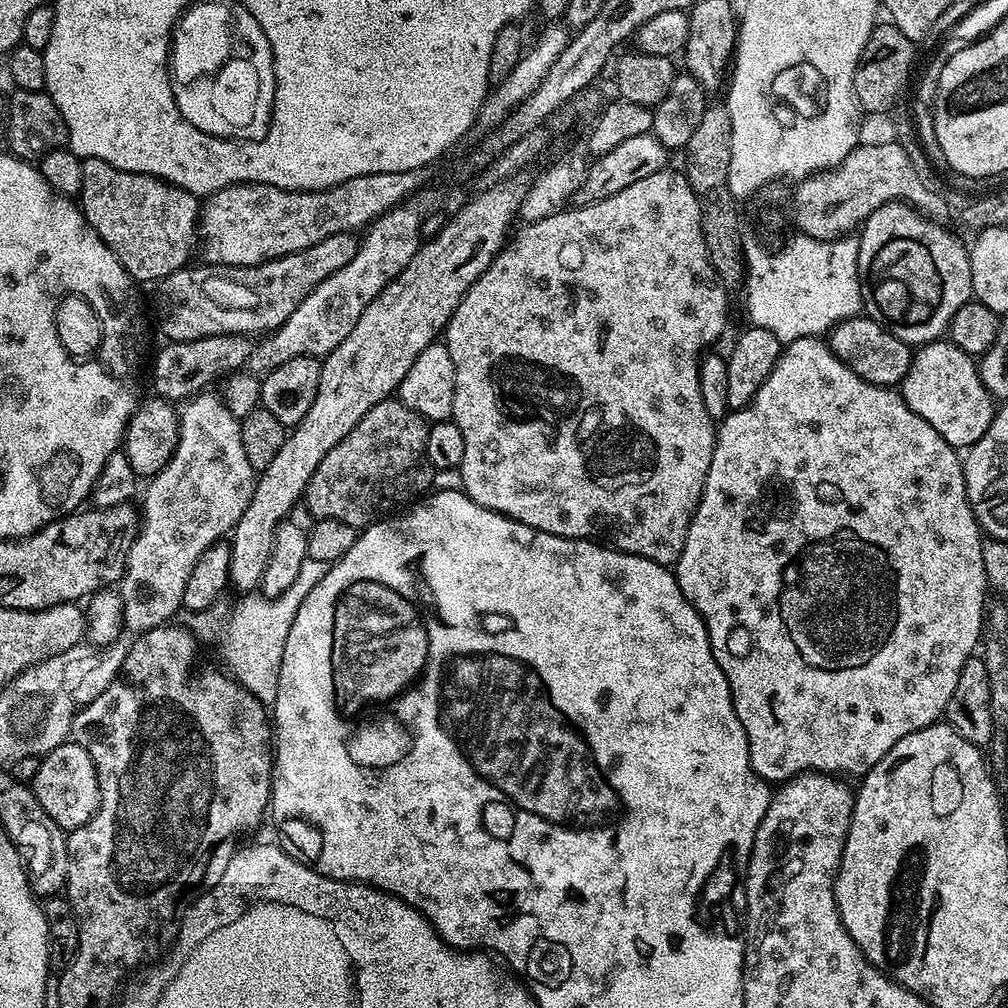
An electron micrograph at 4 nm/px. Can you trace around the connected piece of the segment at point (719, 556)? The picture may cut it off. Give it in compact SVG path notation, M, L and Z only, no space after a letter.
M807 336L801 340L795 340L793 344L787 345L781 351L774 370L766 378L762 390L758 390L758 394L753 398L751 404L746 408L729 411L728 415L719 421L716 449L712 455L710 470L706 474L704 492L700 495L700 504L696 508L696 513L693 514L688 527L686 546L674 565L674 575L678 586L685 598L692 603L696 613L703 618L714 658L720 669L726 674L726 682L732 691L732 705L738 714L738 722L742 722L742 730L746 730L750 762L754 771L760 775L761 780L765 782L773 782L772 780L787 782L795 776L803 776L806 772L823 772L840 778L863 777L864 773L869 772L897 742L906 738L906 734L914 734L918 730L928 728L945 715L950 702L950 694L954 694L954 686L958 686L958 674L962 674L962 666L974 655L982 640L984 613L986 611L984 588L989 587L988 575L982 562L983 545L984 540L982 539L980 525L976 523L972 504L968 501L966 494L964 465L957 449L951 448L946 442L946 438L942 438L942 434L938 434L938 430L934 430L934 426L930 426L930 422L918 418L918 414L914 414L914 410L910 410L910 406L904 404L904 397L900 395L899 391L883 388L858 378L858 374L854 374L854 370L850 370L850 366L843 364L832 353L831 348L823 339Z

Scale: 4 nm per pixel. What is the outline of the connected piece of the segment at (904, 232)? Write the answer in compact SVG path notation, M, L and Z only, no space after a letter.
M892 200L864 219L858 232L863 311L909 346L931 344L949 331L954 314L973 299L968 248L910 204Z

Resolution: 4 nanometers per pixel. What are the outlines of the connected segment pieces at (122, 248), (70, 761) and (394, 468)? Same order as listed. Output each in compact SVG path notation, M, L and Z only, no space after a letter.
M98 158L81 159L82 186L78 197L78 207L84 213L88 224L110 246L110 250L122 262L122 266L132 275L133 281L165 280L170 274L185 267L192 256L192 247L198 244L198 225L200 222L201 201L193 192L187 192L167 184L156 176L141 172L127 172L110 166Z
M65 742L50 750L40 761L38 774L30 785L42 810L54 818L59 828L71 830L90 822L100 805L98 778L90 754L75 742Z
M399 398L378 402L378 406L366 413L362 422L318 462L318 470L314 470L302 497L309 513L322 520L338 518L338 522L363 530L391 513L395 504L407 505L423 497L432 488L434 471L426 454L428 430L424 417L413 408L407 408Z

